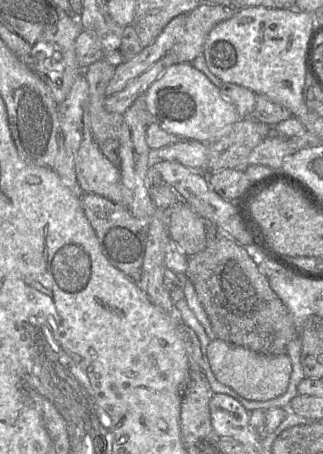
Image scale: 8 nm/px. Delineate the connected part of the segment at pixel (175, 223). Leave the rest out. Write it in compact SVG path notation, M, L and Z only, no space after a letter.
M179 198L170 209L168 234L186 256L193 256L206 248L207 222Z

